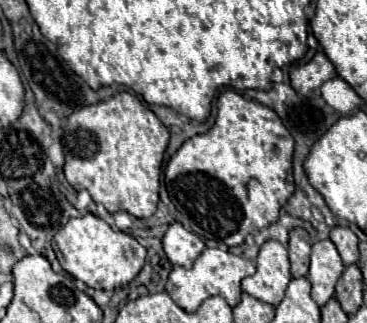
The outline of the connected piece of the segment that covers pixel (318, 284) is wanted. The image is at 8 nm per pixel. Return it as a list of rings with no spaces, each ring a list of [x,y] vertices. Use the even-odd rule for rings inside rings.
[[[329,239],[313,243],[311,267],[309,267],[307,279],[313,285],[311,297],[315,299],[315,303],[319,307],[325,305],[333,297],[335,285],[337,285],[337,279],[341,277],[341,273],[343,273],[343,263],[341,263],[341,257],[339,257],[335,245]]]

